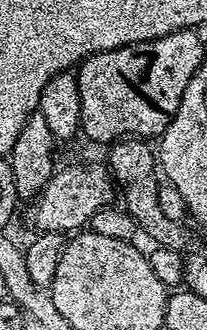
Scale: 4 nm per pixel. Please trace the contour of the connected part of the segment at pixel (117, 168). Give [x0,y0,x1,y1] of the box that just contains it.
[108,138,191,252]

